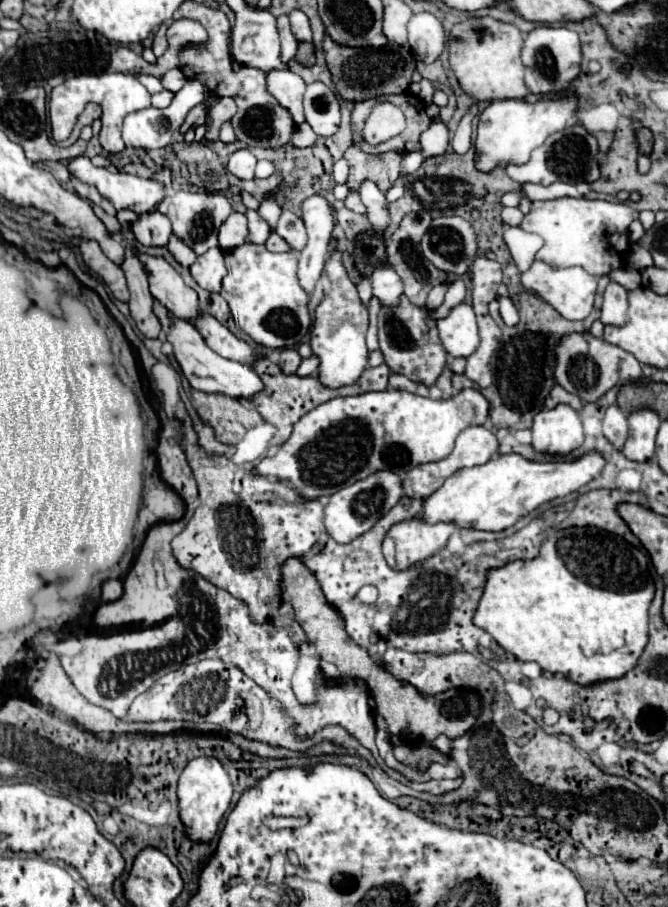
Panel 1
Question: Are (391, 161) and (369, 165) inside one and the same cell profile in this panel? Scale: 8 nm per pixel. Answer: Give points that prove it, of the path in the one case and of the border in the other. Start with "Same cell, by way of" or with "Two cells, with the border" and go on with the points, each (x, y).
Same cell, by way of (380, 165)

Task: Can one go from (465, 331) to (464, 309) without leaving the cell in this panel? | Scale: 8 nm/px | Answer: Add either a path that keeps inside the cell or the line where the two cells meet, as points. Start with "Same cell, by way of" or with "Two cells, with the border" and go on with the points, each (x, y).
Same cell, by way of (465, 320)

